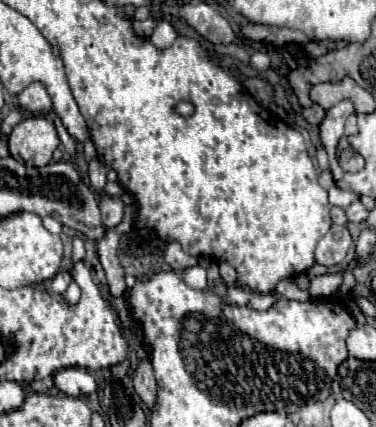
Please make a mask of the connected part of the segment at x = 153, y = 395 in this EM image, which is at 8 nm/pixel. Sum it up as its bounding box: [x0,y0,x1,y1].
[133,362,157,410]

